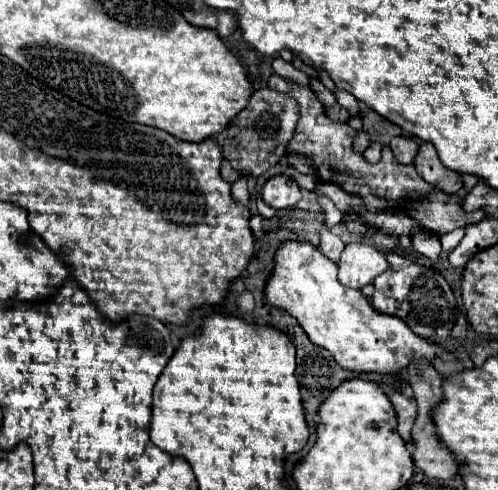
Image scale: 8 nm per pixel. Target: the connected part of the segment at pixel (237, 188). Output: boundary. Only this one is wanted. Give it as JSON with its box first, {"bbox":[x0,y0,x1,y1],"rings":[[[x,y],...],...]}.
{"bbox":[232,177,250,207],"rings":[[[240,177],[240,179],[232,185],[232,197],[234,197],[238,203],[242,203],[242,205],[248,207],[250,197],[248,197],[248,191],[246,191],[246,179],[244,179],[244,177]]]}

